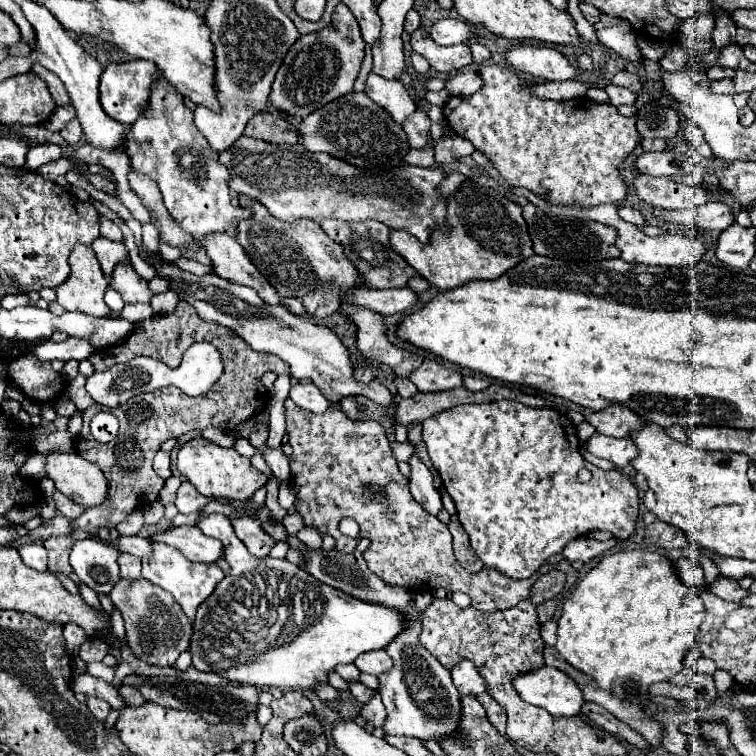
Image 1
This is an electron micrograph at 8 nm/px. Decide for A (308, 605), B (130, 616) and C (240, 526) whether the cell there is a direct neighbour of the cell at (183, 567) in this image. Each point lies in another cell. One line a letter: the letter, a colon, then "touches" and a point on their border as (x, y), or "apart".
A: touches (208, 598)
B: touches (171, 594)
C: apart

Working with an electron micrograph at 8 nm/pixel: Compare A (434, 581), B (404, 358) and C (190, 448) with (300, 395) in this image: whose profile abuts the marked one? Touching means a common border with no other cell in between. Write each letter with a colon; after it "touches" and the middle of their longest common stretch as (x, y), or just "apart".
A: touches (305, 409)
B: apart
C: apart

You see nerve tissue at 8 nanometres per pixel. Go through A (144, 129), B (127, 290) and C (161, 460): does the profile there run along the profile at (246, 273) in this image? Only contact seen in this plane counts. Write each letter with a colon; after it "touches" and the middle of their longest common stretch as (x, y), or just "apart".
A: touches (211, 233)
B: apart
C: apart

